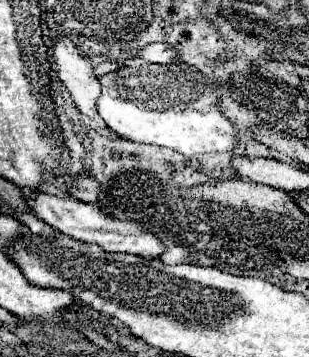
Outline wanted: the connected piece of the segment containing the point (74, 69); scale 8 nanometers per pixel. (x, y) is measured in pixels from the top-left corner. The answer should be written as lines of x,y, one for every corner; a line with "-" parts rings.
64,37
54,43
52,59
56,63
54,69
70,91
76,107
88,115
96,127
104,127
104,119
100,119
96,111
96,99
100,97
100,75
94,73
90,59
84,57
70,39

